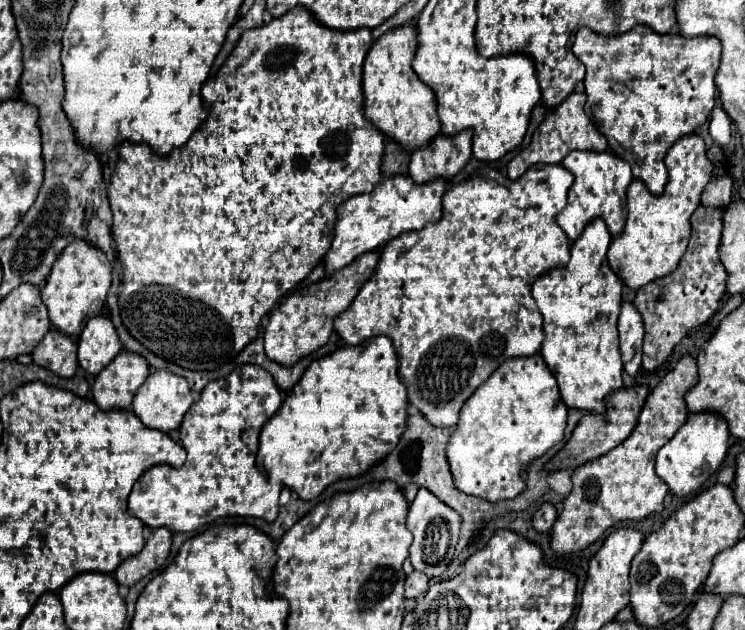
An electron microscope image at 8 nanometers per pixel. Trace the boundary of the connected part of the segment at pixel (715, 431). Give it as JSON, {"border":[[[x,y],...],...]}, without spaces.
{"border":[[[702,413],[700,417],[688,417],[680,431],[658,451],[656,457],[656,475],[666,483],[672,495],[686,497],[698,491],[710,475],[718,471],[728,451],[728,425],[720,417]]]}

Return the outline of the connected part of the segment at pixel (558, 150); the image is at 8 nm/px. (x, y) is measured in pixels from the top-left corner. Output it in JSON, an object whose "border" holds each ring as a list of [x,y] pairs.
{"border":[[[572,93],[560,107],[548,111],[546,119],[538,125],[538,129],[532,135],[532,141],[528,145],[528,149],[524,149],[522,153],[518,153],[510,163],[508,163],[508,177],[516,179],[520,177],[528,165],[536,165],[536,163],[562,163],[562,159],[576,149],[588,149],[588,151],[606,151],[608,149],[608,141],[606,137],[594,127],[594,123],[590,121],[590,117],[584,113],[584,103],[586,97],[584,93]]]}

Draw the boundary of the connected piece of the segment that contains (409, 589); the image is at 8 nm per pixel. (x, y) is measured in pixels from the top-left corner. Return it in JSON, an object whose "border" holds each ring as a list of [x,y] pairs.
{"border":[[[414,571],[406,577],[406,599],[416,599],[418,595],[422,595],[430,585],[430,579],[420,573],[420,571]]]}

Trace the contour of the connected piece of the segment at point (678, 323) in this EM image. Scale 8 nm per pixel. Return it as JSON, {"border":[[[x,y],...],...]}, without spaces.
{"border":[[[700,205],[692,215],[692,237],[688,249],[676,269],[668,277],[656,279],[636,291],[634,307],[642,315],[646,337],[644,337],[644,363],[646,371],[658,369],[680,339],[698,325],[704,325],[718,309],[726,289],[726,269],[720,261],[720,235],[722,235],[722,213],[724,209],[708,209]]]}

